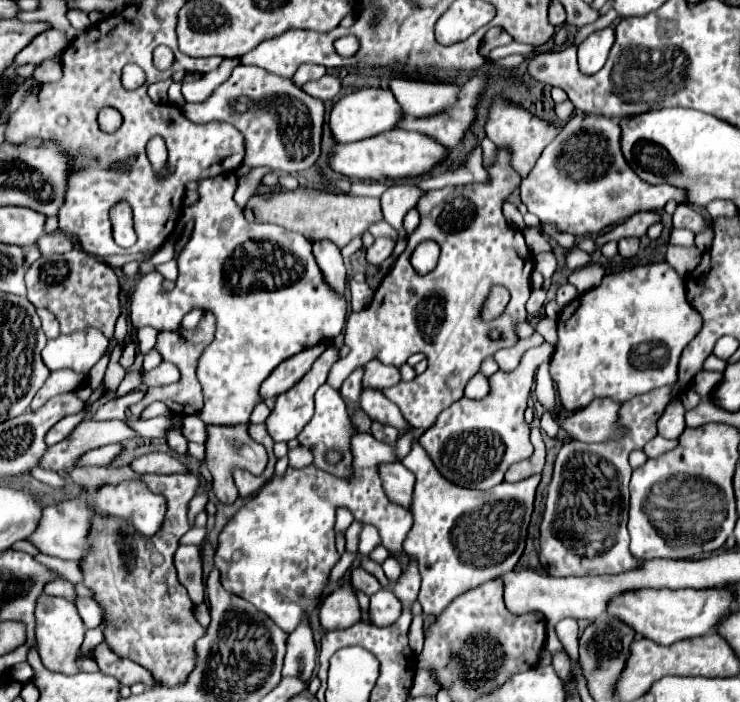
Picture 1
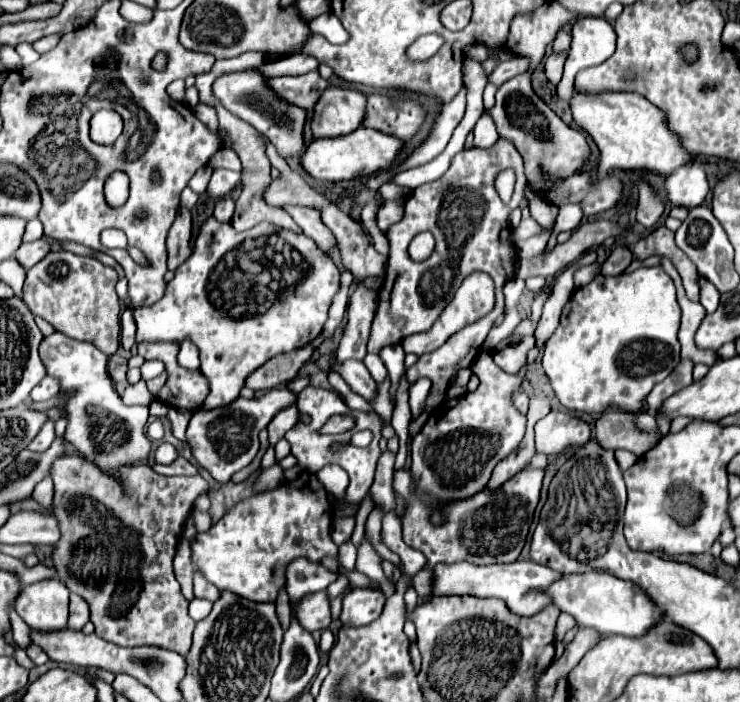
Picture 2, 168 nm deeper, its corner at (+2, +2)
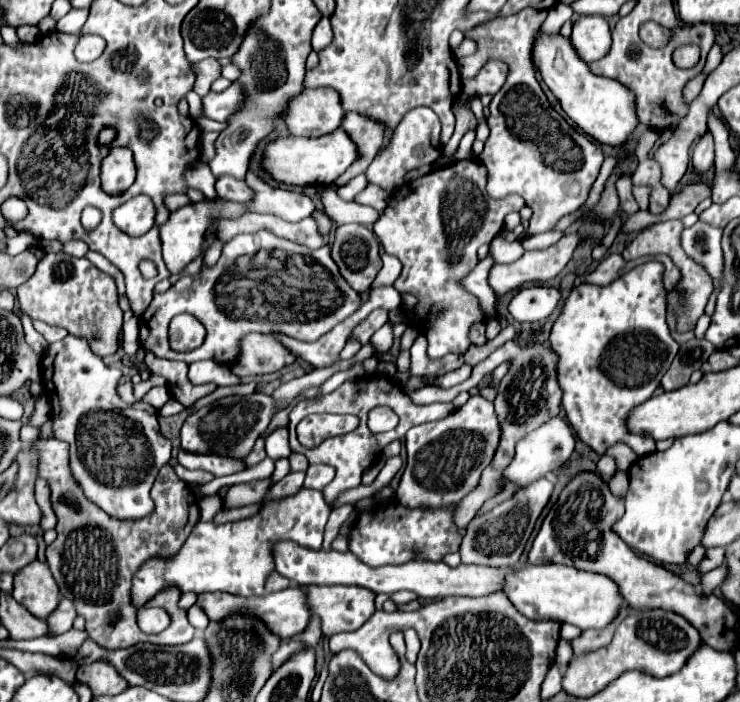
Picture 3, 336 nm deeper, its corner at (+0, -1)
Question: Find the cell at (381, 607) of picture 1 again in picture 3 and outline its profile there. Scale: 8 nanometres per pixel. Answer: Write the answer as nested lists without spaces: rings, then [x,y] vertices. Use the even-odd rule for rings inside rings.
[[[296,584],[306,594],[306,604],[314,616],[320,618],[320,630],[322,636],[330,638],[340,632],[352,632],[358,630],[372,614],[374,614],[374,598],[376,594],[370,592],[368,588],[360,586],[300,586]]]

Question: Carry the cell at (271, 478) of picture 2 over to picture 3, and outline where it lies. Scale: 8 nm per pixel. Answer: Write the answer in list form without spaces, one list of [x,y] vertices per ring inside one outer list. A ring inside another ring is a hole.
[[[268,480],[250,482],[250,484],[234,484],[226,492],[222,508],[230,510],[230,508],[244,506],[244,504],[254,504],[254,502],[258,502],[258,500],[264,498],[264,494],[268,492],[268,488],[270,488]]]

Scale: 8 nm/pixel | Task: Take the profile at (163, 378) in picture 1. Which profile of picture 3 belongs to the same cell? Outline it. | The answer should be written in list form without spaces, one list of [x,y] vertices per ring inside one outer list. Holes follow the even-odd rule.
[[[154,386],[146,396],[144,396],[144,402],[148,402],[150,406],[154,406],[156,410],[162,408],[170,398],[170,390],[166,386]]]

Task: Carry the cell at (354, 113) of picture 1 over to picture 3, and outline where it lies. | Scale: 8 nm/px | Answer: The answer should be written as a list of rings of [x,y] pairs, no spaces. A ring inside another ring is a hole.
[[[304,88],[292,96],[284,112],[286,128],[292,136],[324,136],[340,126],[344,110],[340,110],[338,94],[332,88]]]

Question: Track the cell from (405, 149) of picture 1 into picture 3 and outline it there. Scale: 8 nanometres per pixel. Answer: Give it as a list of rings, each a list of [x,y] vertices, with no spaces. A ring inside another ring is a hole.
[[[334,130],[320,138],[276,138],[262,150],[262,168],[282,184],[290,186],[328,186],[332,184],[352,162],[356,160],[356,144],[344,134],[344,130]]]

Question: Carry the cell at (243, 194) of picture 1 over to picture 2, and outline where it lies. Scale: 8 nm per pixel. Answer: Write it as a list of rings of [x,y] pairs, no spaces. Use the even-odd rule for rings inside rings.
[[[224,197],[222,201],[216,203],[216,209],[214,209],[214,217],[218,221],[230,221],[232,215],[234,215],[234,199],[232,197]]]

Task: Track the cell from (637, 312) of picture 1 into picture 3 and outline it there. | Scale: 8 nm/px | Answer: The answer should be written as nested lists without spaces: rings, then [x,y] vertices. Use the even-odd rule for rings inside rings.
[[[654,260],[632,268],[608,286],[576,286],[550,332],[552,348],[560,356],[558,378],[564,392],[562,406],[566,412],[566,420],[576,436],[600,456],[604,456],[606,450],[616,442],[624,442],[638,456],[646,456],[656,450],[654,438],[630,434],[626,430],[626,416],[634,406],[646,402],[654,394],[654,390],[660,386],[662,376],[678,354],[678,342],[672,338],[666,324],[666,288],[662,284],[662,272],[664,266]]]

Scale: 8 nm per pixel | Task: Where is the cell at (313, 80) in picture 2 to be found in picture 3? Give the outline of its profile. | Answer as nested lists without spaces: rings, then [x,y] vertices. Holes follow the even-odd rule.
[[[232,82],[230,88],[216,94],[210,92],[202,98],[202,114],[216,122],[226,122],[228,114],[234,114],[240,108],[240,98],[244,98],[244,92],[240,90],[240,84]]]

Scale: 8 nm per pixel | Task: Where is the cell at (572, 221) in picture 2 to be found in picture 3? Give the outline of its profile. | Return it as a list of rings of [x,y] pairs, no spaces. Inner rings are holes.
[[[540,30],[532,44],[532,62],[550,92],[560,100],[564,112],[586,134],[596,138],[600,144],[612,146],[620,146],[630,138],[638,124],[634,110],[634,94],[628,92],[628,88],[620,86],[616,80],[592,74],[588,64],[578,56],[570,38],[564,38],[562,34],[546,34]]]

